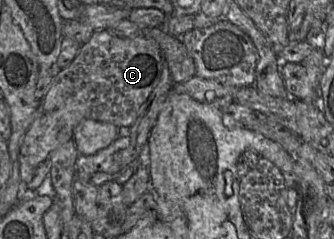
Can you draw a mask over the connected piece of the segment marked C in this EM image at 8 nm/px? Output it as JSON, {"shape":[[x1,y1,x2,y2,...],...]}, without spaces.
{"shape":[[108,30,95,31,92,34,90,40,81,46,79,53,72,61,72,63,68,67,62,69,53,78,52,83,46,95,43,97,43,99,40,102,40,105,35,114,35,119,33,120,31,126,29,127,20,147,20,152,19,152,20,177,23,184,27,184,31,181,33,172,36,169,36,167,42,162,48,160,52,151,54,151,61,144,64,144,69,140,74,140,74,128,81,121,86,119,92,119,100,122,111,123,117,126,118,128,120,127,129,128,135,122,141,106,145,103,145,101,148,99,153,89,158,84,161,77,162,69,163,69,163,57,162,57,160,47,155,40,151,38,146,38,144,36,136,36,134,38,120,38,111,34]]}

